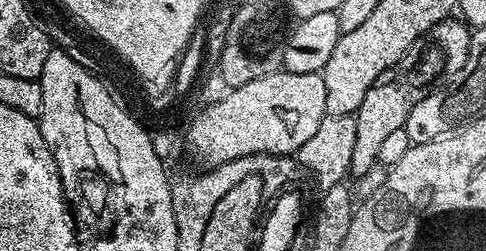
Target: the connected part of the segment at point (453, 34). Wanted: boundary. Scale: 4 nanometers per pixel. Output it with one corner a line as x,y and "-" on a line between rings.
446,19
435,23
363,95
363,103
359,103
353,121
353,135
349,151
348,176
365,177
373,168
378,168
379,151
383,142
391,135
391,131
404,129
407,115
415,111
415,103
423,103
427,95
448,85
459,67
467,60
469,50
470,26
464,20

